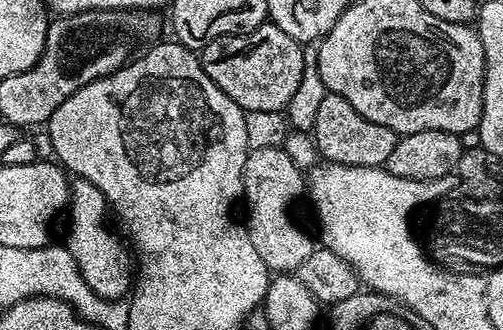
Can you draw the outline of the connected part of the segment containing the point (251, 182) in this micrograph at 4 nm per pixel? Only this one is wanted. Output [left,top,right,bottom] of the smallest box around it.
[242,147,316,274]

